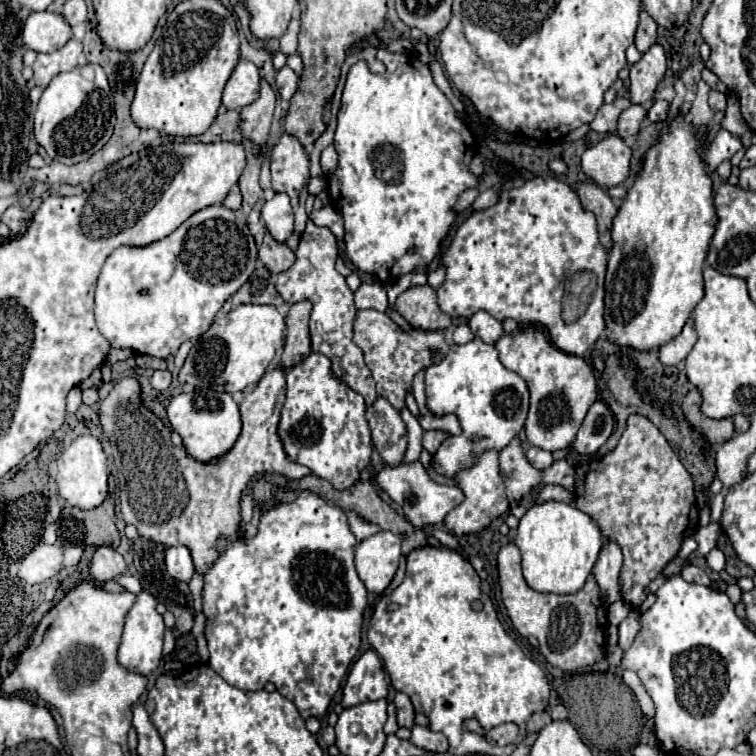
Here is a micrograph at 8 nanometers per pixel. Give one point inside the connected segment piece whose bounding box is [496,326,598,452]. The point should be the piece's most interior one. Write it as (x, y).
(562, 386)

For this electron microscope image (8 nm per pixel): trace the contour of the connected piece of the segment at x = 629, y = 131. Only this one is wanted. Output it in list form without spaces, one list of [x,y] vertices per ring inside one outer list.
[[[632,104],[628,110],[624,110],[624,112],[620,114],[618,134],[620,134],[620,136],[626,136],[626,138],[636,136],[644,118],[646,118],[646,108],[640,106],[640,104]]]

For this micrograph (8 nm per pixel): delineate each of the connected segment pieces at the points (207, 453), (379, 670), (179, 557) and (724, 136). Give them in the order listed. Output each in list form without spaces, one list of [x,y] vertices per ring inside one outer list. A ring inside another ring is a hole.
[[[212,388],[194,390],[190,394],[182,392],[174,396],[168,406],[168,420],[172,428],[182,436],[186,452],[190,452],[190,456],[196,460],[214,460],[222,456],[222,452],[228,452],[234,446],[234,440],[242,430],[238,404],[228,392],[216,392]]]
[[[366,650],[352,666],[342,688],[342,706],[350,708],[368,700],[380,700],[388,694],[388,680],[384,666],[376,652]]]
[[[172,546],[166,548],[164,552],[164,562],[166,562],[166,570],[172,578],[188,582],[194,574],[194,564],[192,564],[192,556],[190,550],[186,546]]]
[[[718,130],[706,148],[706,168],[716,170],[718,164],[726,158],[732,158],[742,148],[740,138],[734,138],[728,130]]]

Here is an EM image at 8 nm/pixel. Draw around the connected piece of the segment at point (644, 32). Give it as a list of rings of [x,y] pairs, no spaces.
[[[642,10],[636,30],[636,48],[644,54],[656,42],[656,22]]]

